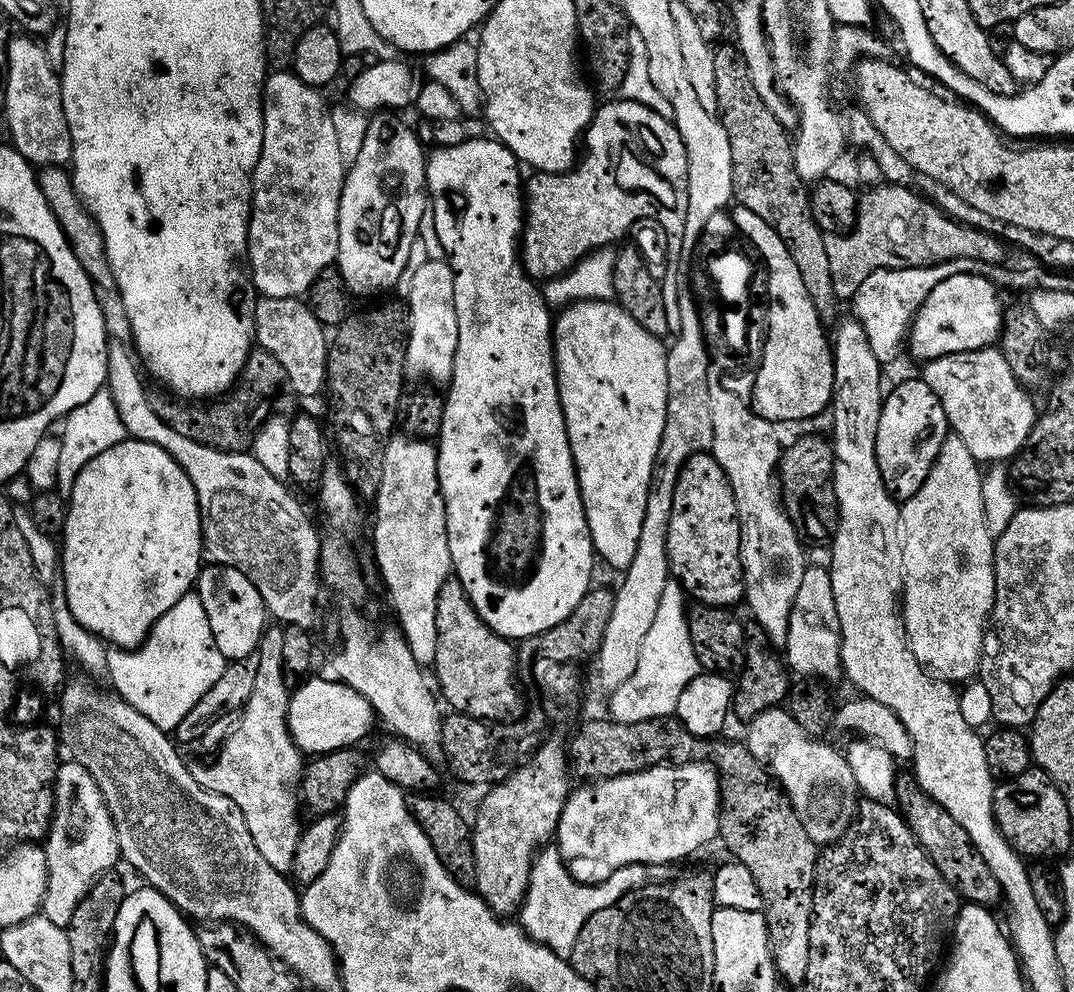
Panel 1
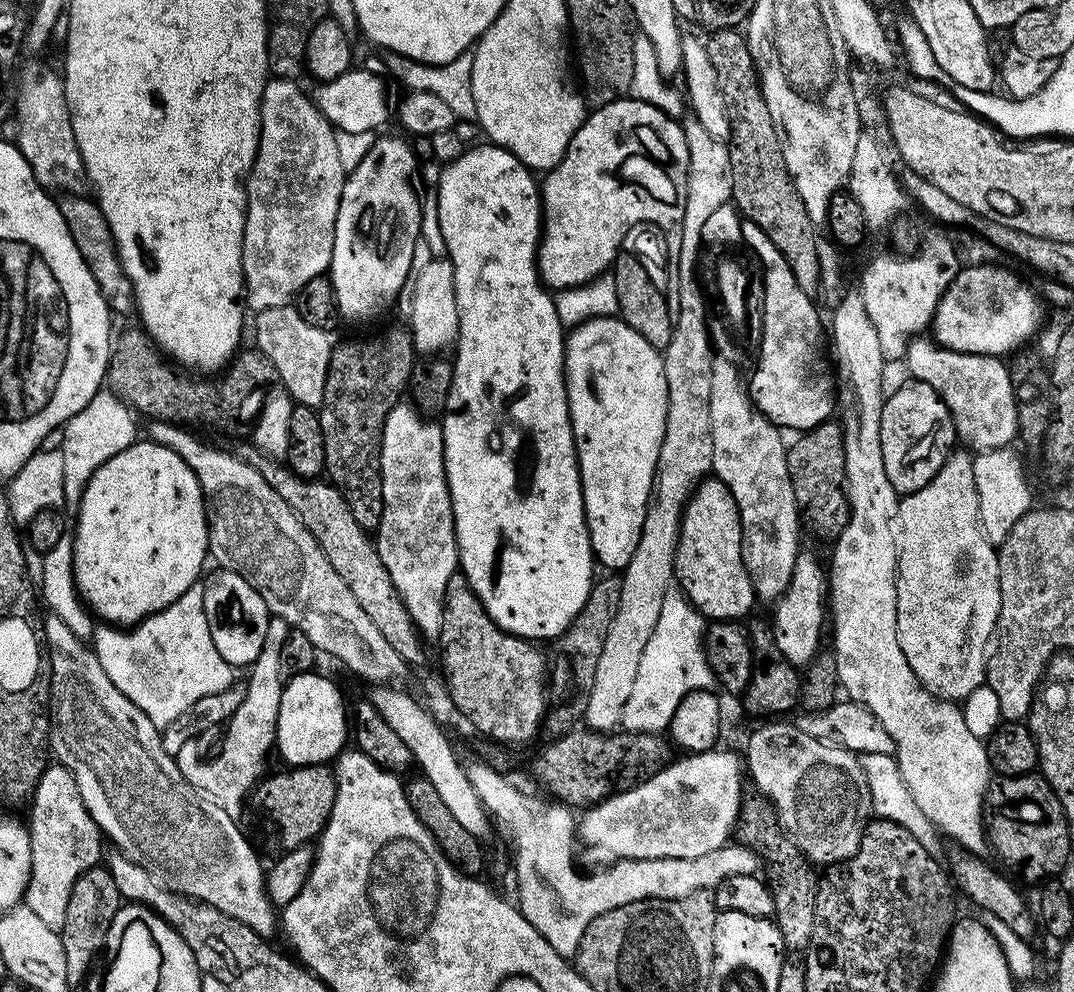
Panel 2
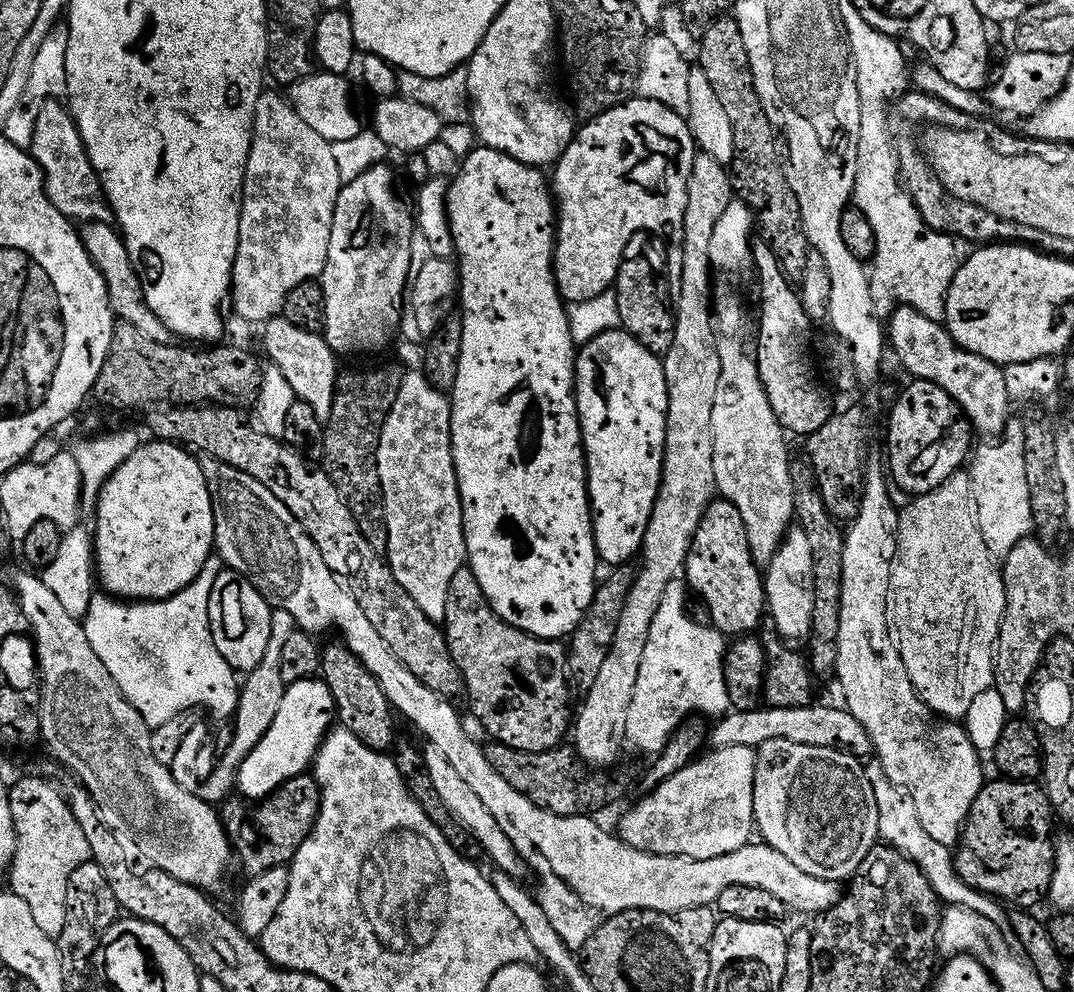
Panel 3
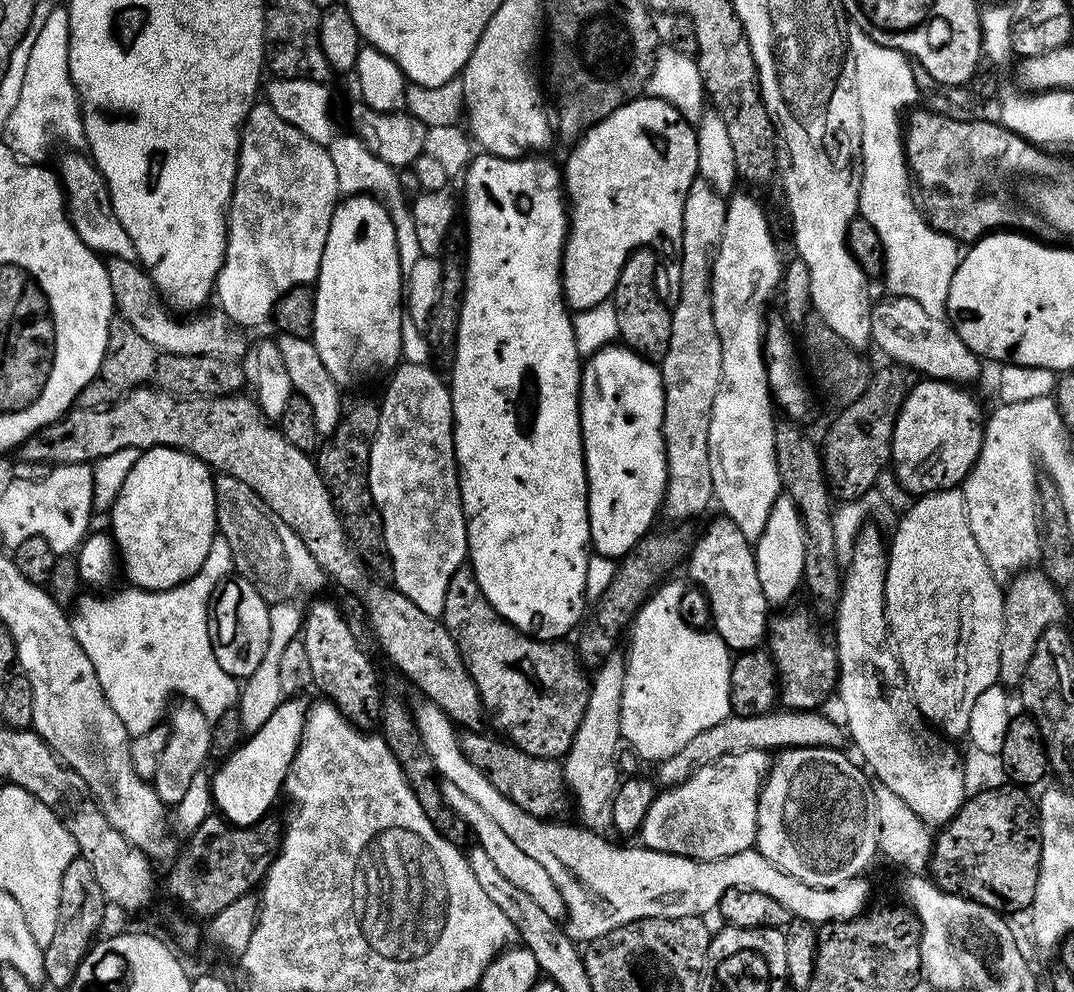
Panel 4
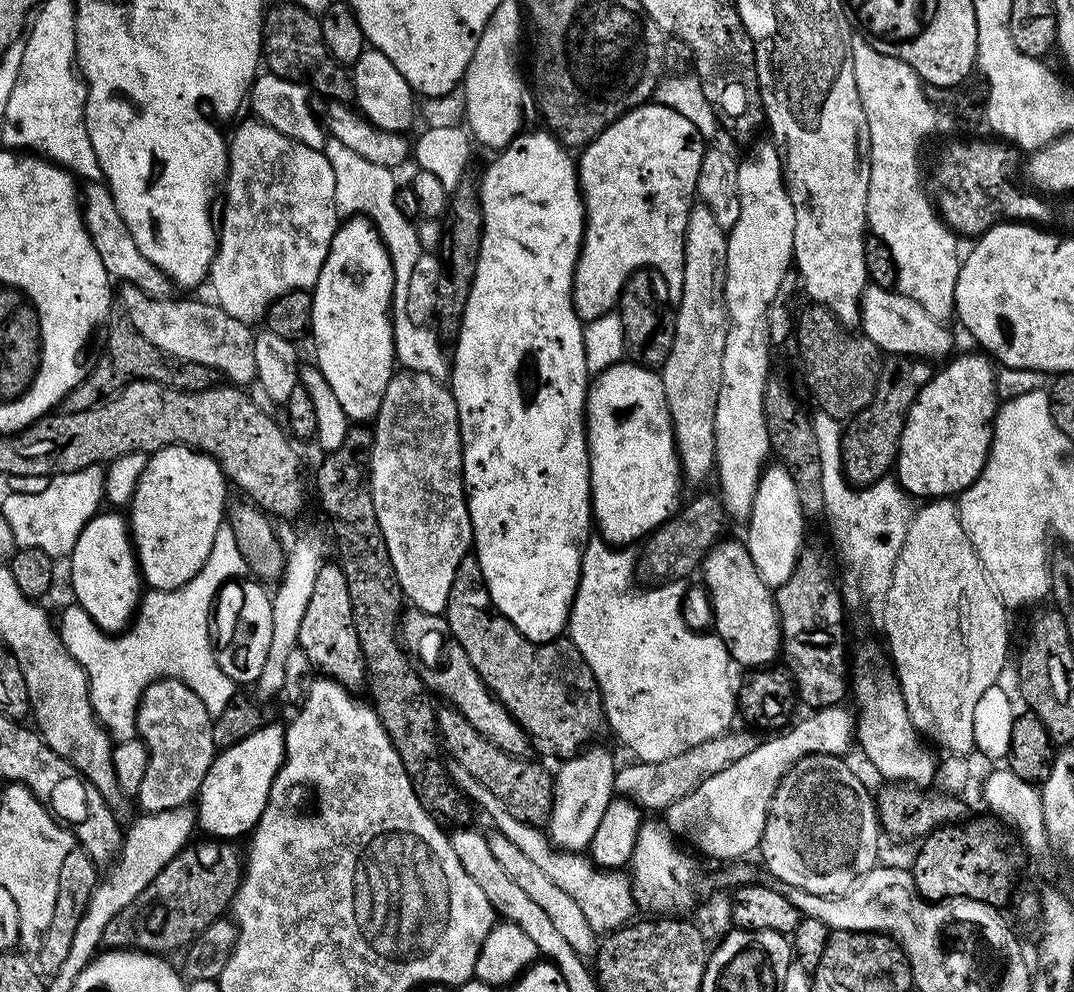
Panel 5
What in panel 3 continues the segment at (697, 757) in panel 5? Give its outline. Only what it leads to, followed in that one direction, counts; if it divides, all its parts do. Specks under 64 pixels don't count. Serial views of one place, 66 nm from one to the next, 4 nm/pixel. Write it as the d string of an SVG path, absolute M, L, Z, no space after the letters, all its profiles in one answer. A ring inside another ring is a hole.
M813 702L801 708L770 708L757 706L741 712L729 710L715 721L710 728L710 744L713 749L726 746L750 746L756 748L770 738L790 738L790 742L806 742L806 746L826 746L851 752L864 758L872 752L872 740L857 719L842 706L830 706Z

